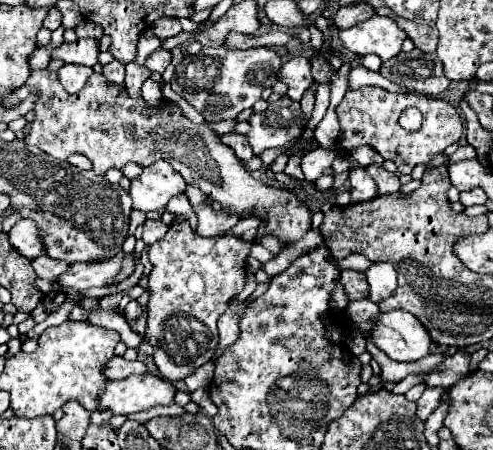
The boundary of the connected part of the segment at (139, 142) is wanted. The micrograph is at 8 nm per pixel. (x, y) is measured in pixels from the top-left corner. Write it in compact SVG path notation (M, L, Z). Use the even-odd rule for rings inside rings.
M33 71L27 85L23 87L25 97L33 91L39 93L39 101L35 105L35 121L31 125L31 131L25 135L25 145L35 145L43 153L55 157L55 159L67 159L73 153L85 155L93 163L93 171L97 175L105 175L107 169L123 169L127 161L133 161L141 167L151 165L153 161L169 161L177 173L183 175L183 179L189 185L197 185L209 199L217 201L221 207L225 207L231 213L237 213L243 217L245 211L253 211L253 215L263 219L263 227L267 233L279 237L285 245L301 239L311 229L311 213L305 203L301 203L293 191L287 189L275 189L267 187L263 181L251 177L251 173L245 169L241 161L237 161L235 153L221 143L221 139L207 127L197 125L189 121L179 105L167 105L159 109L149 109L145 99L131 99L123 85L107 85L101 73L95 73L91 77L91 85L85 85L79 93L65 93L63 85L57 81L57 75L51 71Z

